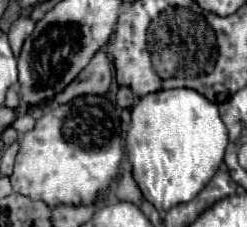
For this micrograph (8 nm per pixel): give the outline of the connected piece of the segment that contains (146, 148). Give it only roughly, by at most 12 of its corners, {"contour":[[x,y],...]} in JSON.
{"contour":[[165,89],[125,149],[157,211],[195,199],[227,149],[217,105]]}

